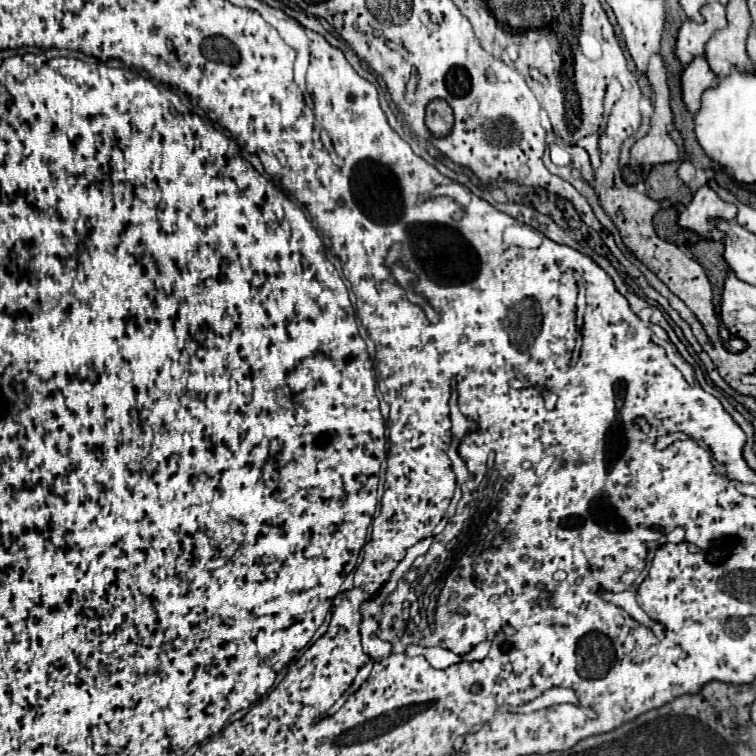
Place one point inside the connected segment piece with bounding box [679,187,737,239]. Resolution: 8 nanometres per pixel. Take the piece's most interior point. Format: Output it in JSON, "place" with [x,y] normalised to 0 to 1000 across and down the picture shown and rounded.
{"place":[933,272]}

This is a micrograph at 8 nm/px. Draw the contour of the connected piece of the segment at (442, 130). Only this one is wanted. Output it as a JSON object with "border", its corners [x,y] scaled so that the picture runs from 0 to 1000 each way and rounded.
{"border":[[[575,131],[565,139],[562,163],[575,181],[591,181],[599,171],[599,147],[586,131]]]}

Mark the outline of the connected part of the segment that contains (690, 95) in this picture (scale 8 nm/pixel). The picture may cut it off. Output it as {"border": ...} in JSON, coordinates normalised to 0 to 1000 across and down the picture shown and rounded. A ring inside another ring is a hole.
{"border":[[[933,75],[917,78],[909,86],[909,91],[901,97],[901,126],[903,126],[906,142],[909,142],[909,147],[914,152],[922,149],[930,120],[935,120],[935,118],[940,118],[946,112],[948,112],[948,102],[938,91]]]}

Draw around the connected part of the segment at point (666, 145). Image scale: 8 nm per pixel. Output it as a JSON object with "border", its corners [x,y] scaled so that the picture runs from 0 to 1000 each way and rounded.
{"border":[[[869,70],[858,81],[856,104],[864,115],[866,149],[861,155],[858,176],[851,184],[840,187],[840,192],[835,194],[835,208],[848,218],[888,216],[896,210],[896,192],[885,181],[885,171],[890,165],[890,149],[885,142],[885,115],[882,115],[880,89],[874,73]]]}

